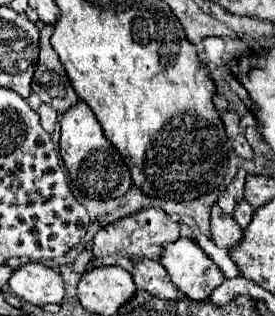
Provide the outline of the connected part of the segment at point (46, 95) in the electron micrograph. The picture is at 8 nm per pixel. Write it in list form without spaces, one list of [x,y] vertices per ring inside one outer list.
[[[44,25],[40,31],[40,57],[32,77],[32,91],[42,99],[42,103],[52,105],[58,113],[64,113],[78,101],[74,87],[50,45],[54,25]]]

